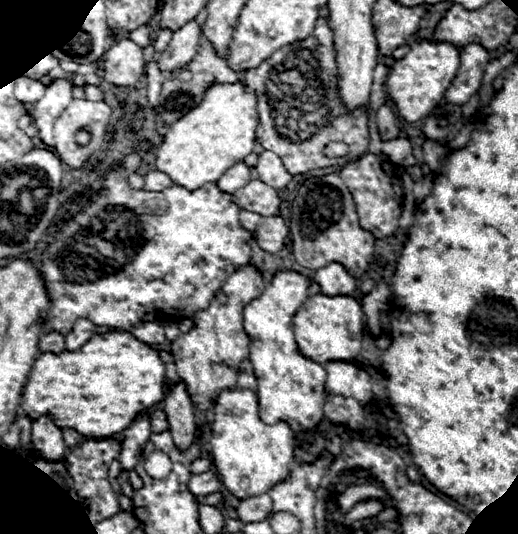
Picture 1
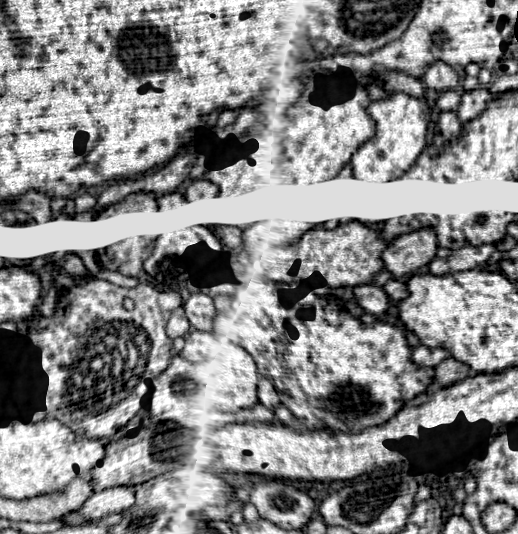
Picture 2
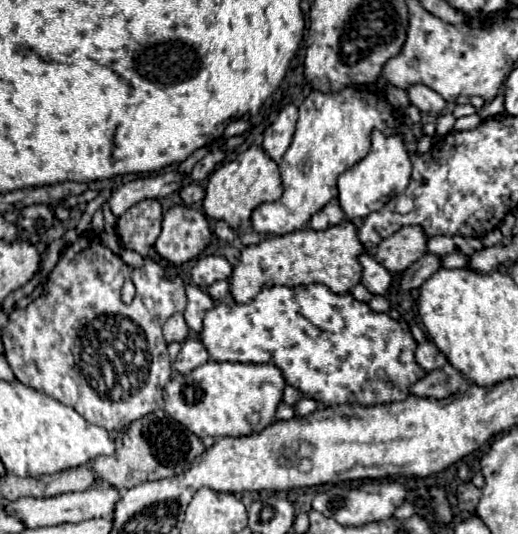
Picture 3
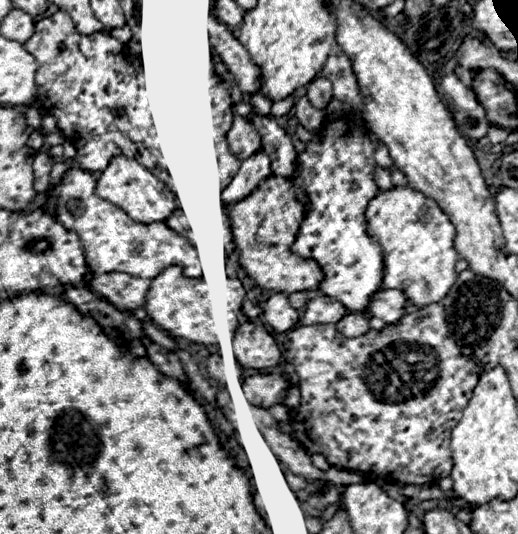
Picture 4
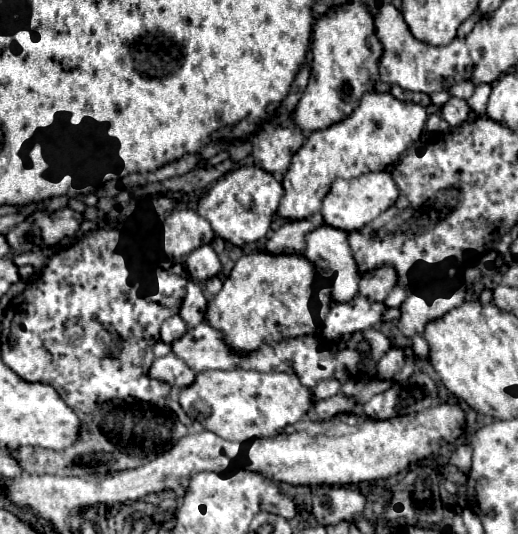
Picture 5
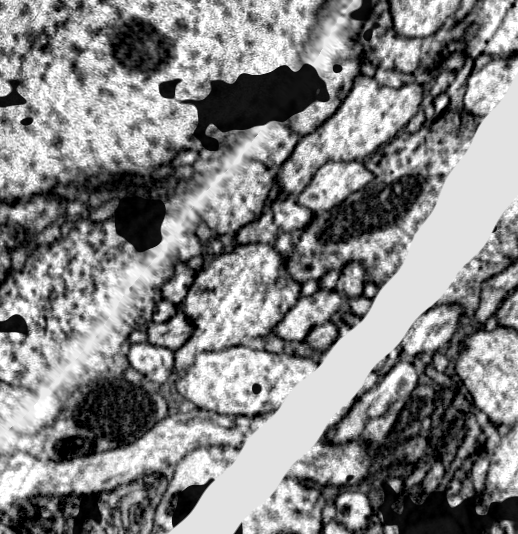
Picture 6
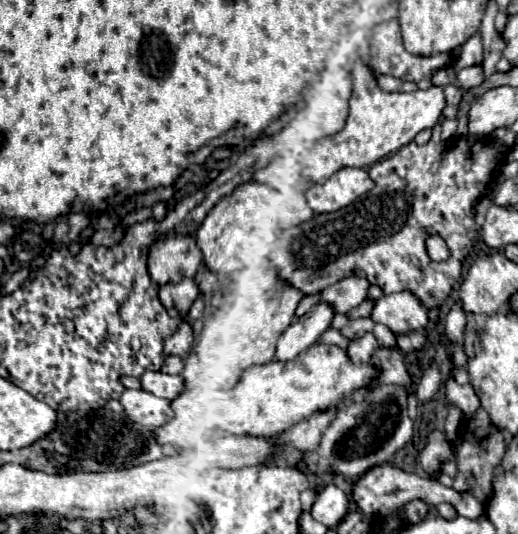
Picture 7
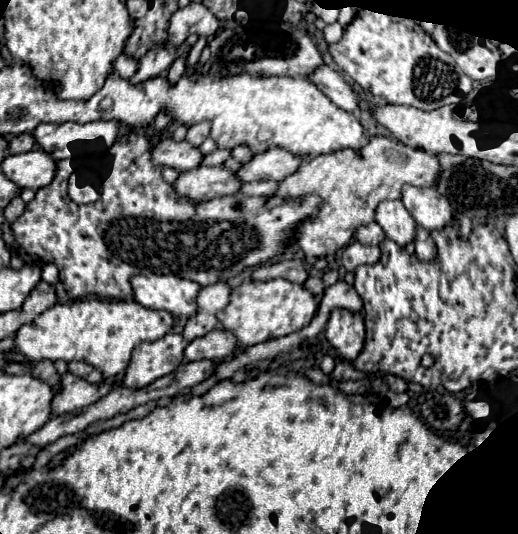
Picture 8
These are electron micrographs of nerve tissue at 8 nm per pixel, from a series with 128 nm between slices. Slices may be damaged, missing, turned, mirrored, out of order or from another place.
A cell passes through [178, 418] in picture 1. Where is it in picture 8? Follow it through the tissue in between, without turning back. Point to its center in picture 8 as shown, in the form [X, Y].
[201, 183]

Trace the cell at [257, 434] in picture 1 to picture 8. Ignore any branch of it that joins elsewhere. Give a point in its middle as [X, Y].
[175, 294]

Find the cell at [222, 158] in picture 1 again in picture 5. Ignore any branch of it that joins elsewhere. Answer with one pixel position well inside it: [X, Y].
[233, 404]

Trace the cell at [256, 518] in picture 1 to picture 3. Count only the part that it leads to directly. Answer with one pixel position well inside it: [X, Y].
[428, 102]

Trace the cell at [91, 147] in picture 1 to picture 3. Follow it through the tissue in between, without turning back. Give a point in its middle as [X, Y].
[271, 517]

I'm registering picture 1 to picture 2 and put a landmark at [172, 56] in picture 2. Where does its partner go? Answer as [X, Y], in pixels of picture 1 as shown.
[465, 346]

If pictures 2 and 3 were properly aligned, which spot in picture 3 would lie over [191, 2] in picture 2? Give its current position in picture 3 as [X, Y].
[215, 12]

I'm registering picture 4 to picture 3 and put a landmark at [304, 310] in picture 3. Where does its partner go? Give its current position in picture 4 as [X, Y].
[304, 210]

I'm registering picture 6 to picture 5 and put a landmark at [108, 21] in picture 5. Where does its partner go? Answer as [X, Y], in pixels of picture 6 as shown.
[68, 1]

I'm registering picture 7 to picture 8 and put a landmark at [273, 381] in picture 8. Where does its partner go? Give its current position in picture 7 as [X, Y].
[200, 168]

